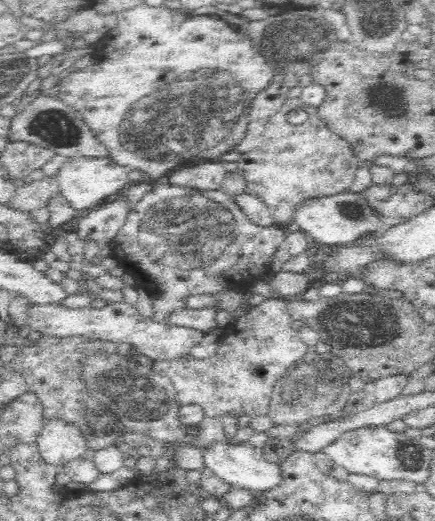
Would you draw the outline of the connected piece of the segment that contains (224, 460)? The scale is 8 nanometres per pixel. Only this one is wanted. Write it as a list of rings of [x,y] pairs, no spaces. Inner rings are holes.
[[[255,430],[244,443],[234,442],[227,444],[220,442],[214,444],[211,448],[206,449],[204,453],[205,464],[207,467],[214,469],[215,473],[223,479],[232,490],[248,490],[250,493],[267,494],[273,489],[283,484],[284,478],[282,465],[268,461],[264,457],[264,447],[268,441],[267,431]]]

